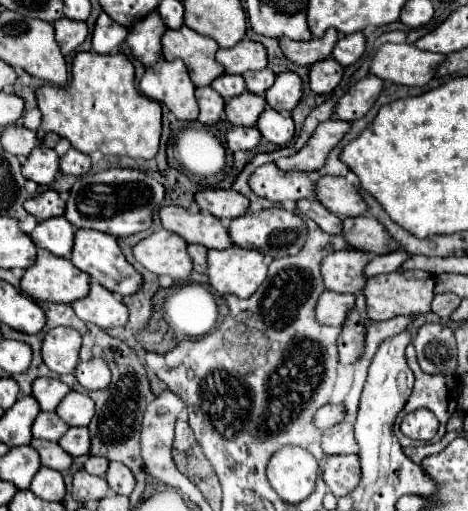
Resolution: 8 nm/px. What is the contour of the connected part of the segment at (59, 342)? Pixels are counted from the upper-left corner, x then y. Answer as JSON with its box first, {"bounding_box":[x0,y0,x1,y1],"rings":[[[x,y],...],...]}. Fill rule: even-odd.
{"bounding_box":[42,327,82,375],"rings":[[[54,327],[42,341],[42,357],[50,371],[58,375],[72,373],[78,365],[78,349],[82,337],[72,327]]]}

